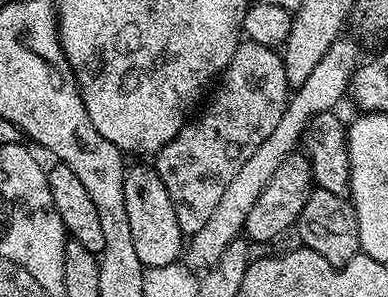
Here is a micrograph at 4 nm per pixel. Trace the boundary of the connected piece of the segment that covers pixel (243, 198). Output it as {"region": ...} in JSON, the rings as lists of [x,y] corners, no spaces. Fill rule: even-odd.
{"region":[[[339,38],[331,46],[329,53],[321,57],[317,69],[313,69],[313,73],[305,77],[300,87],[294,88],[293,94],[288,98],[285,113],[281,113],[281,121],[277,121],[273,133],[269,133],[269,137],[265,137],[265,141],[257,145],[257,153],[253,153],[253,157],[249,157],[249,161],[245,161],[241,169],[237,169],[237,177],[229,181],[225,194],[221,196],[221,201],[217,201],[217,209],[213,209],[209,221],[205,221],[205,226],[196,235],[190,236],[185,247],[185,262],[192,271],[196,273],[208,271],[217,265],[217,261],[221,261],[221,253],[225,253],[228,245],[244,234],[247,218],[257,197],[261,197],[261,189],[269,185],[281,161],[285,161],[285,157],[300,146],[303,132],[307,129],[307,122],[317,117],[317,113],[335,111],[338,108],[339,98],[342,95],[344,98],[348,94],[351,75],[359,67],[361,57],[359,57],[358,45],[347,38]]]}

